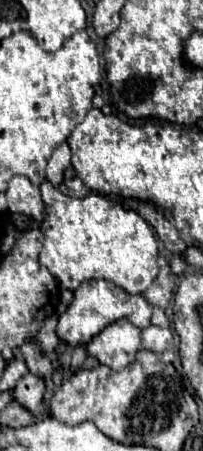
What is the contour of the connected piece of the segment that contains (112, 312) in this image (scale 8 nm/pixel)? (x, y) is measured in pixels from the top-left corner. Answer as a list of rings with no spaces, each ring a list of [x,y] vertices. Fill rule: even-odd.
[[[88,280],[84,284],[80,284],[78,290],[74,290],[74,300],[72,304],[68,306],[68,310],[60,316],[58,320],[58,336],[76,346],[76,344],[88,344],[96,334],[100,334],[106,326],[114,324],[116,320],[130,320],[134,326],[138,326],[140,330],[142,328],[148,328],[152,322],[152,312],[154,312],[154,306],[144,298],[144,296],[132,296],[128,294],[126,290],[118,288],[116,284],[108,282],[108,280]]]

